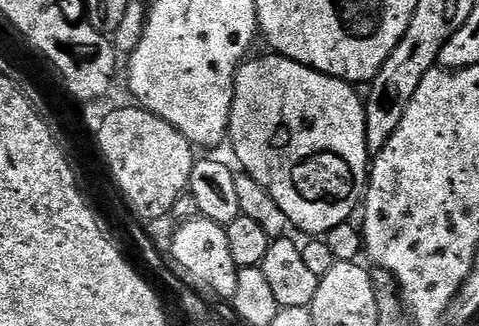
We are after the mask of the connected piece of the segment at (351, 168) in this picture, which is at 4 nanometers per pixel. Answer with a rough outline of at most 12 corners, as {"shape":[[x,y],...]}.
{"shape":[[283,54],[234,78],[228,142],[306,236],[351,221],[355,87]]}

